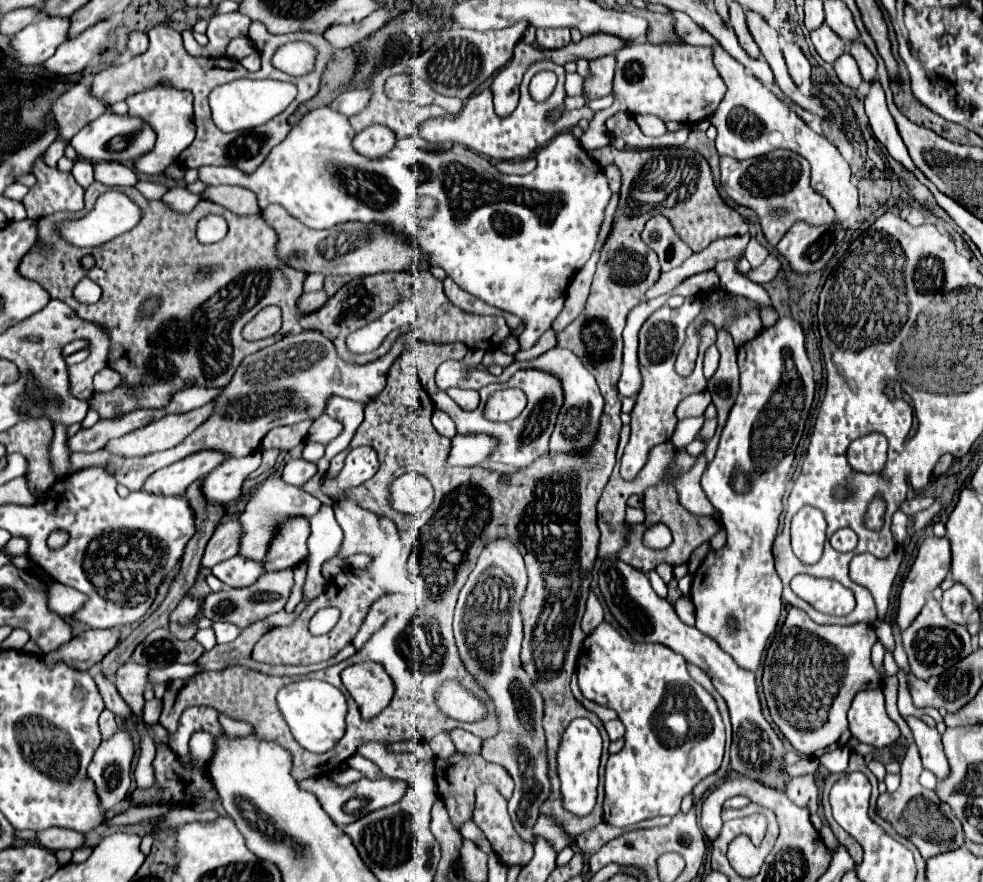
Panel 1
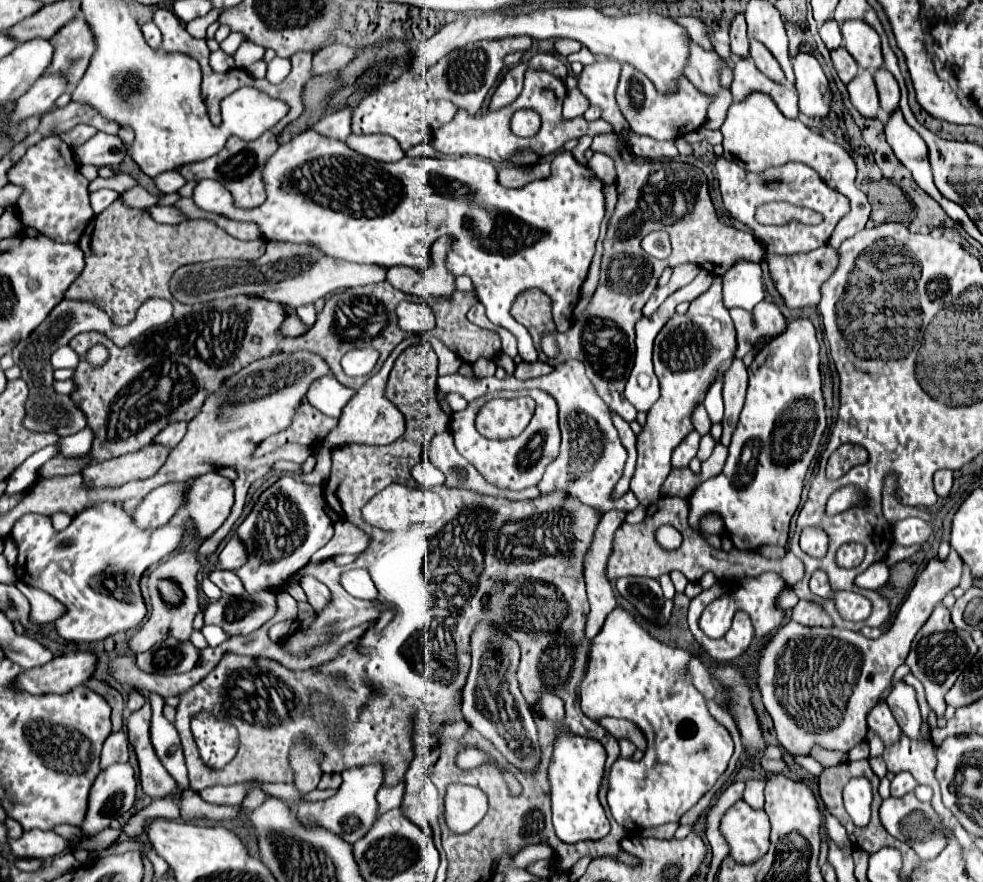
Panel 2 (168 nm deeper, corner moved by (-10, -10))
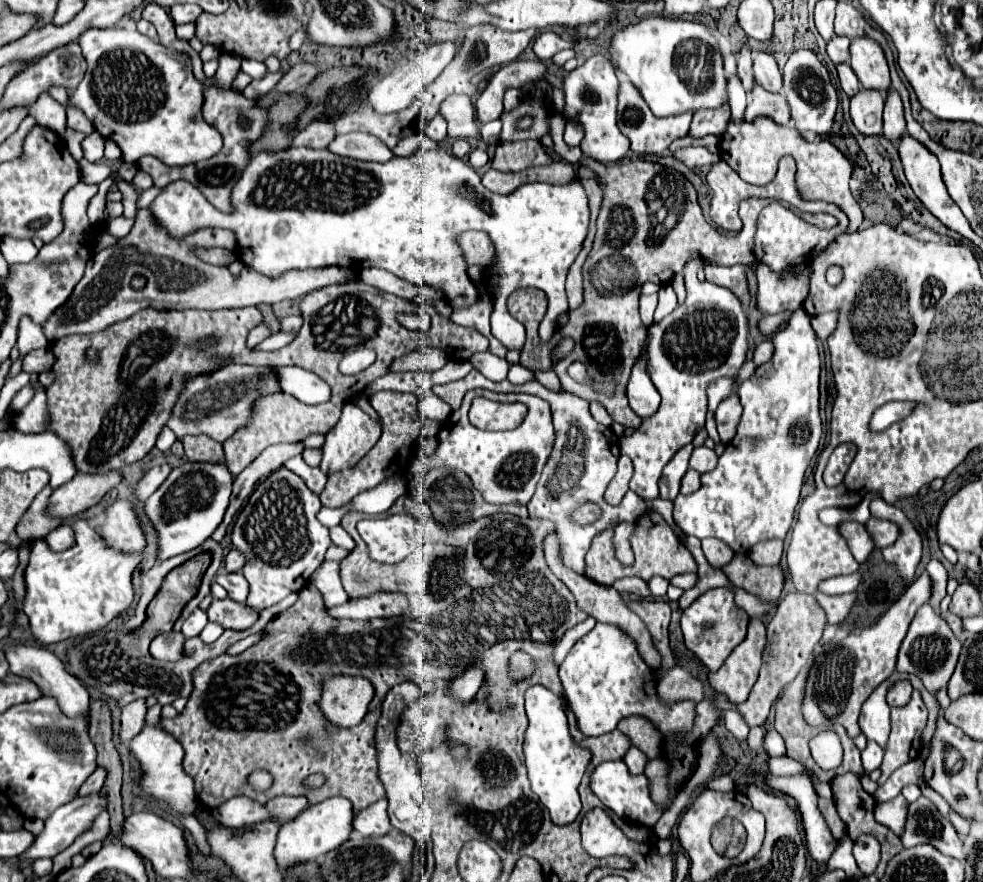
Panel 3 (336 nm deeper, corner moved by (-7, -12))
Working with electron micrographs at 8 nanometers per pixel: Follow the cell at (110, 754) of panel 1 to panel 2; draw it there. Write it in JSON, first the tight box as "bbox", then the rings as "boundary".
{"bbox":[77,764,135,836],"boundary":[[[131,764],[109,766],[101,772],[89,792],[87,812],[83,822],[77,826],[83,836],[93,836],[109,826],[113,818],[119,818],[133,806],[135,800],[135,772]]]}

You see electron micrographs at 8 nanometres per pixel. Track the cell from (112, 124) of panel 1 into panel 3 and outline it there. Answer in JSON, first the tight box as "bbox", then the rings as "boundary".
{"bbox":[82,132,104,162],"boundary":[[[92,132],[84,142],[82,142],[82,150],[84,150],[84,158],[88,162],[98,162],[104,156],[104,138],[98,132]]]}

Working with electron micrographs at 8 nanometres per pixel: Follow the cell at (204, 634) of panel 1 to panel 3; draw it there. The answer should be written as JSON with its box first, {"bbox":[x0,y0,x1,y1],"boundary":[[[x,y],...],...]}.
{"bbox":[182,608,208,638],"boundary":[[[196,608],[196,610],[188,616],[188,620],[184,622],[184,626],[182,626],[184,638],[194,638],[194,636],[198,636],[198,634],[202,632],[202,628],[206,626],[206,622],[208,622],[206,612],[202,612],[200,608]]]}

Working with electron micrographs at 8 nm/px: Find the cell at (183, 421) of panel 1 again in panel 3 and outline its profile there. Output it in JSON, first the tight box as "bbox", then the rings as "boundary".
{"bbox":[50,470,122,518],"boundary":[[[108,470],[102,474],[76,474],[62,488],[56,488],[50,496],[50,514],[58,518],[72,518],[90,506],[96,506],[112,488],[122,480],[120,470]]]}

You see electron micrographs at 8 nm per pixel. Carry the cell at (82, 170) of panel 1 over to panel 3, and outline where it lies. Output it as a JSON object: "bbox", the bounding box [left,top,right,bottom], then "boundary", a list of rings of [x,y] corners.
{"bbox":[88,178,112,224],"boundary":[[[106,178],[104,182],[100,182],[98,194],[90,200],[90,206],[88,206],[90,224],[100,224],[100,222],[104,222],[104,208],[106,208],[106,196],[108,196],[108,192],[110,192],[110,186],[112,186],[112,178]]]}

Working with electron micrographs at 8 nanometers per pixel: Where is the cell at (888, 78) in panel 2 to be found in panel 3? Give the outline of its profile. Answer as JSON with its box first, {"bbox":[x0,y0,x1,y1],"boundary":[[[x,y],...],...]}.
{"bbox":[884,88,906,142],"boundary":[[[890,88],[890,92],[886,92],[886,104],[884,104],[884,134],[888,140],[898,142],[904,130],[906,130],[906,122],[902,112],[902,100],[898,92]]]}

